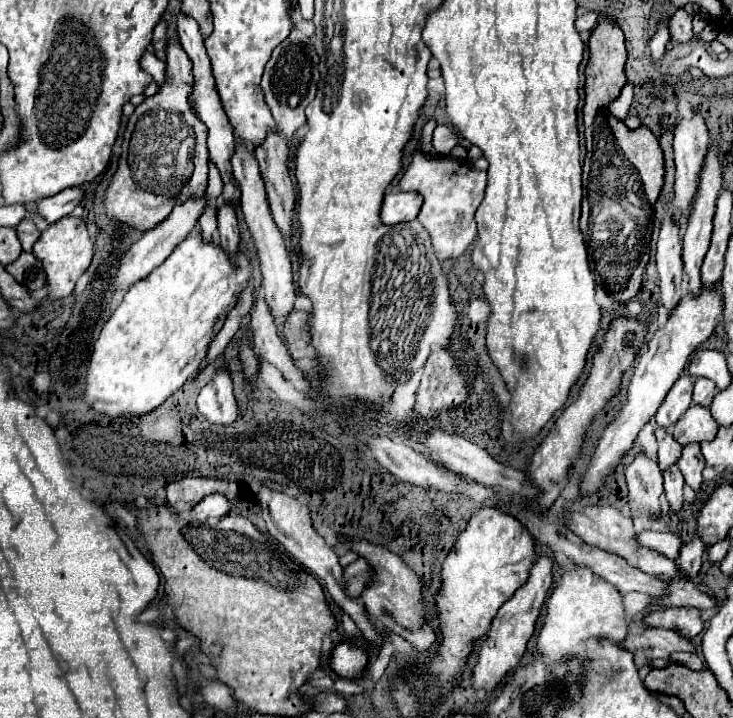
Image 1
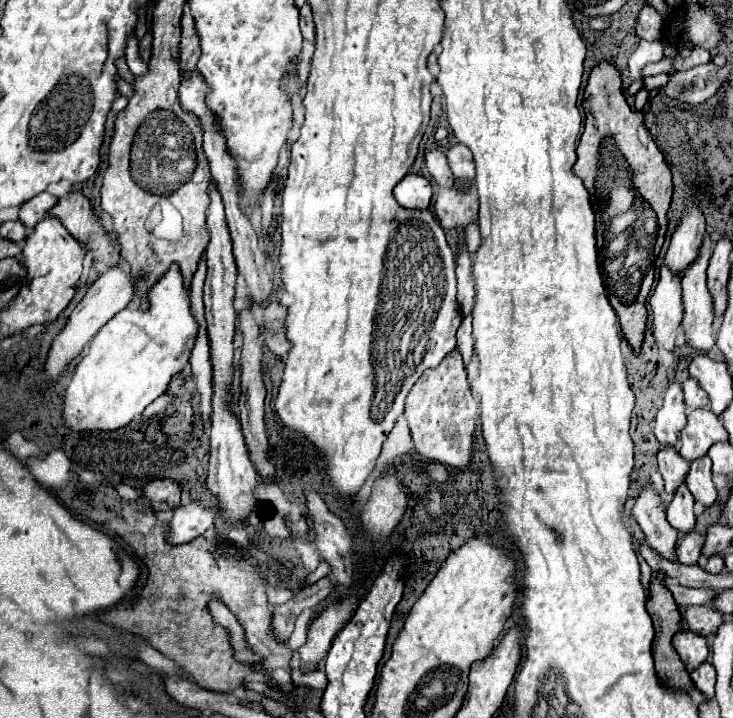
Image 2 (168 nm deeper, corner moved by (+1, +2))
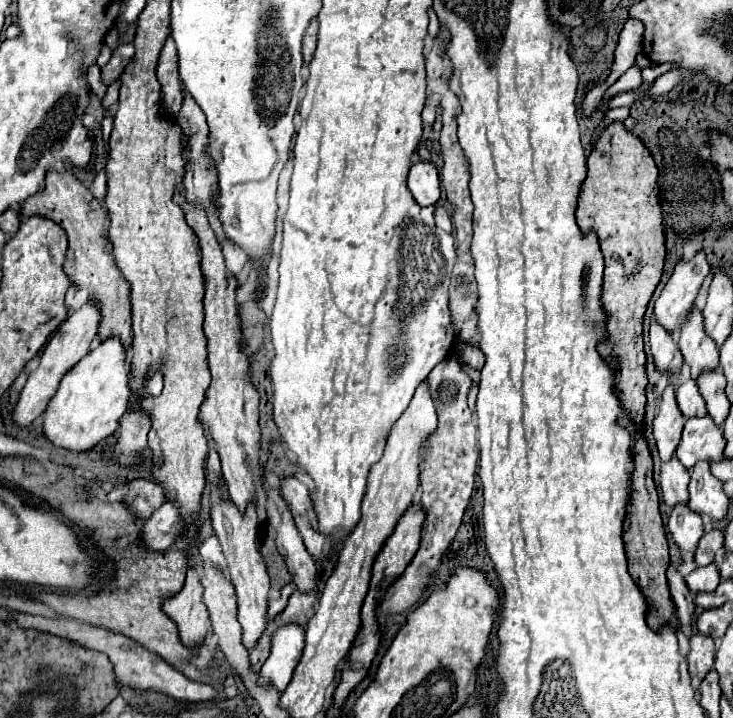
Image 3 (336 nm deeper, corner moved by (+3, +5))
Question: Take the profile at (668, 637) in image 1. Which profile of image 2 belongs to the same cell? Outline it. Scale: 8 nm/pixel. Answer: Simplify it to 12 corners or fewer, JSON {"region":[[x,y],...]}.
{"region":[[676,632],[672,646],[688,670],[706,662],[710,652],[700,634]]}

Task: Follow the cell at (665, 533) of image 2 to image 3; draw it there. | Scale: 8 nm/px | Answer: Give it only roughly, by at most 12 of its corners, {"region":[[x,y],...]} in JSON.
{"region":[[668,569],[678,627],[690,639],[694,635],[694,597],[676,571]]}

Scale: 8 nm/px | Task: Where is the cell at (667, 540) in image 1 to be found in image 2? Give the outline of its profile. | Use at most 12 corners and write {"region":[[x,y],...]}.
{"region":[[688,532],[676,542],[676,560],[698,562],[702,534]]}

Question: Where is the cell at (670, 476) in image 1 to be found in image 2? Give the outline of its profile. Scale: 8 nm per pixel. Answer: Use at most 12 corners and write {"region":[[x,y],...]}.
{"region":[[686,484],[674,492],[666,514],[672,528],[694,528],[694,498]]}

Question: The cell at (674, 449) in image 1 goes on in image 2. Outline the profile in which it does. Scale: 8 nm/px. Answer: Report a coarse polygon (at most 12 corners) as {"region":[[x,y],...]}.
{"region":[[674,446],[658,452],[664,488],[672,494],[684,482],[690,462]]}

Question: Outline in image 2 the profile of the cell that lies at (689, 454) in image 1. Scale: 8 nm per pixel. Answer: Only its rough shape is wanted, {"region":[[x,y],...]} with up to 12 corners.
{"region":[[710,458],[690,462],[686,486],[696,502],[714,504]]}

